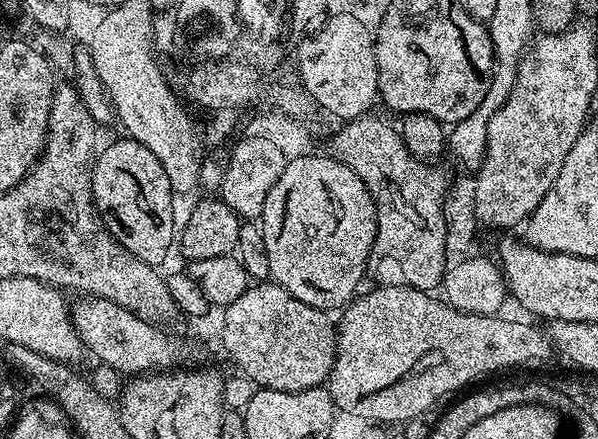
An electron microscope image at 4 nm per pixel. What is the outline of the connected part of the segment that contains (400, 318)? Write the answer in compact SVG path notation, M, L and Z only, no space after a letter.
M379 284L372 292L365 292L352 299L342 309L343 317L338 317L335 361L325 387L340 413L357 414L366 422L374 417L394 420L412 416L440 393L449 392L454 397L479 382L474 380L482 376L491 376L506 368L539 368L553 356L550 337L531 324L502 320L499 314L482 316L462 312L438 295L404 284Z

